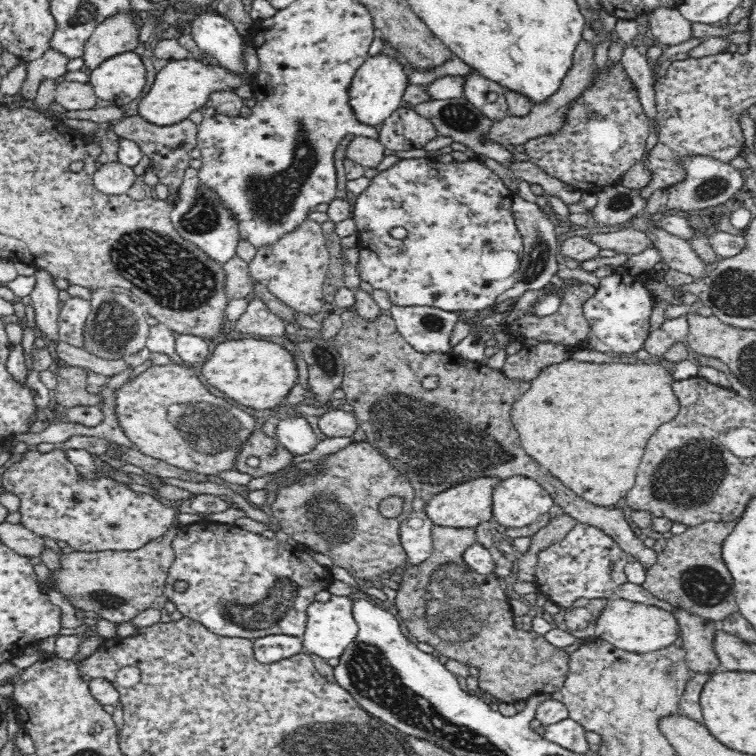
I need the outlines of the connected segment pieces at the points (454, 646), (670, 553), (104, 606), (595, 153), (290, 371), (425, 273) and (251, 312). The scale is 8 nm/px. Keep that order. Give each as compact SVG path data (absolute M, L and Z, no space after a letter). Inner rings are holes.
M432 525L433 553L420 565L410 565L402 574L402 588L396 596L398 616L408 627L416 640L426 642L431 650L446 658L458 660L467 666L476 666L479 672L478 691L506 704L526 701L537 693L554 693L560 690L568 676L568 653L546 641L544 635L536 632L516 630L513 626L512 608L502 588L499 588L496 574L475 572L463 560L463 553L476 540L475 528L452 528Z
M736 520L708 521L687 527L682 534L670 535L664 551L657 555L656 565L647 571L646 581L641 586L655 600L672 607L682 607L715 623L739 612L733 594L733 579L721 555L722 542L734 530L734 526Z
M180 523L144 544L136 551L106 550L101 552L72 552L61 556L62 568L53 572L60 592L75 608L120 624L132 621L146 608L164 608L167 598L164 588L169 569L175 560L172 542L181 529Z
M607 61L600 69L596 65L594 68L587 90L569 105L564 124L558 128L559 130L556 133L532 138L523 145L530 162L538 165L544 173L560 179L564 184L573 186L581 192L591 193L619 184L626 170L644 160L648 152L646 144L650 131L649 118L640 103L639 94L620 61Z
M234 338L219 343L210 360L202 366L202 374L206 377L208 384L216 386L220 392L224 392L228 398L244 406L258 411L264 411L266 408L273 409L278 405L284 404L284 400L290 389L298 383L298 369L296 367L295 356L288 352L286 348L279 343L269 342L256 338Z
M472 156L464 158L454 158L450 164L440 163L436 161L436 158L412 158L412 159L400 159L394 166L378 173L371 179L371 183L368 188L362 194L357 195L356 204L354 204L354 223L357 226L357 232L359 239L357 247L359 248L359 262L357 270L359 272L361 280L366 280L368 284L371 284L374 289L384 290L388 293L390 300L393 304L398 306L432 306L435 309L446 310L448 312L458 312L462 310L465 314L471 312L477 312L488 306L495 304L497 298L505 291L508 290L515 282L514 280L494 280L494 282L486 282L480 278L480 274L476 274L476 268L478 268L478 260L480 260L480 252L482 248L488 244L488 246L498 246L498 248L508 248L512 252L516 252L518 256L522 256L523 251L523 238L518 232L516 226L514 214L512 213L513 198L516 193L509 190L503 180L498 178L494 172L482 165L481 160L473 158ZM396 226L402 226L408 232L406 238L399 240L390 235L390 230Z
M253 297L248 300L244 312L235 323L236 331L260 336L280 336L284 333L284 322L274 314L262 299Z

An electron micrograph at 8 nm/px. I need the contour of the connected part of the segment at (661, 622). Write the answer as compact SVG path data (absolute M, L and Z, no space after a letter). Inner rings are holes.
M615 597L611 598L600 616L596 618L596 636L616 648L631 653L642 654L664 649L678 639L680 632L680 625L672 612L653 605Z

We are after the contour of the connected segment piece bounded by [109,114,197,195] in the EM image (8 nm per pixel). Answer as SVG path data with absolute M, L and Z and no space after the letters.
M140 115L123 117L117 124L109 127L115 138L132 140L149 158L147 170L152 170L157 176L157 182L167 186L168 194L177 194L183 181L184 172L190 166L190 152L197 148L197 125L189 119L170 126L152 125Z

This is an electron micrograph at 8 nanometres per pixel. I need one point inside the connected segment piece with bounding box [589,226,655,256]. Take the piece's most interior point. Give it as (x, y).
(628, 241)

